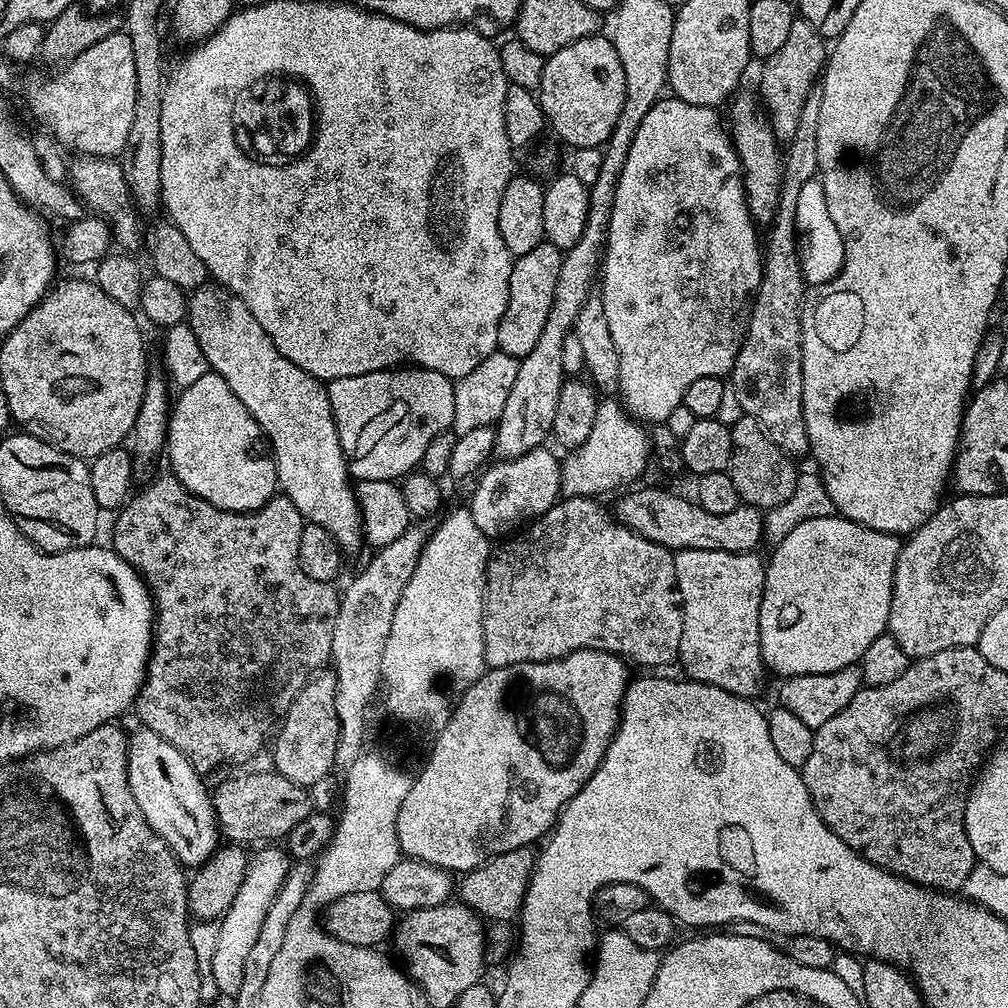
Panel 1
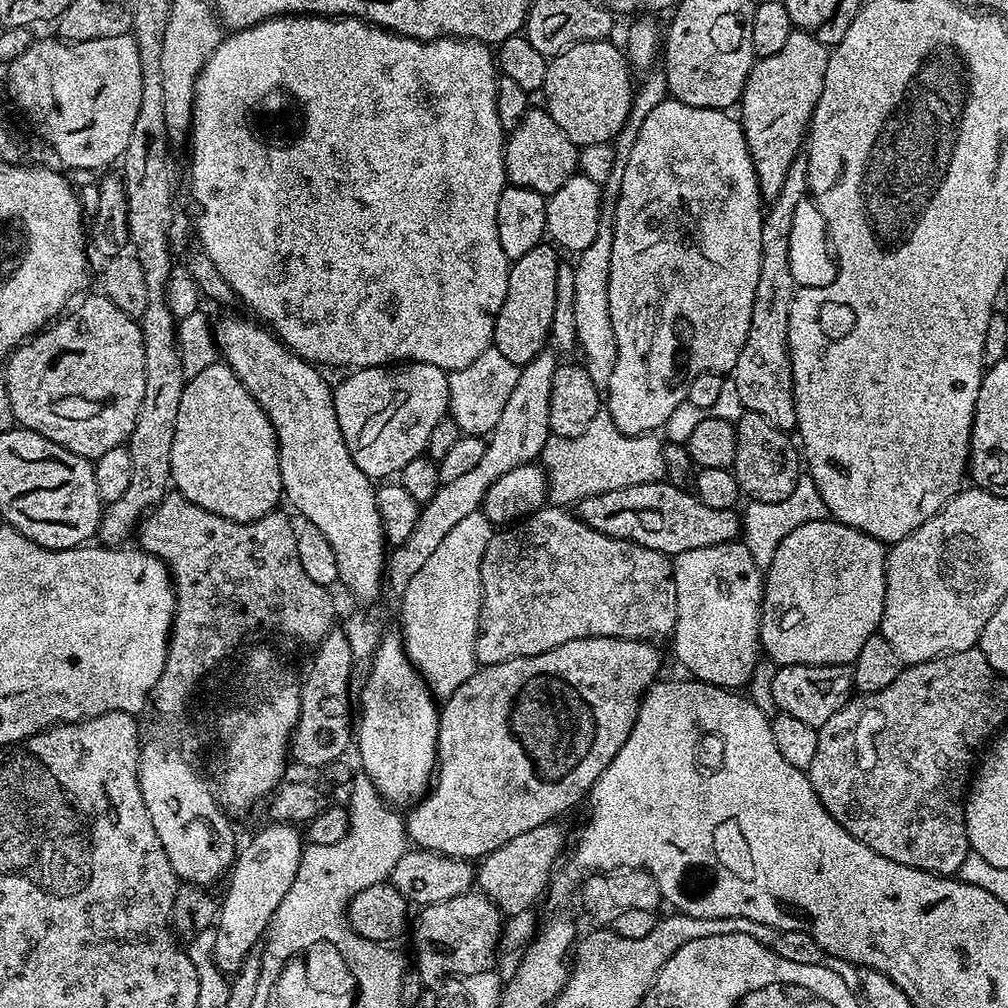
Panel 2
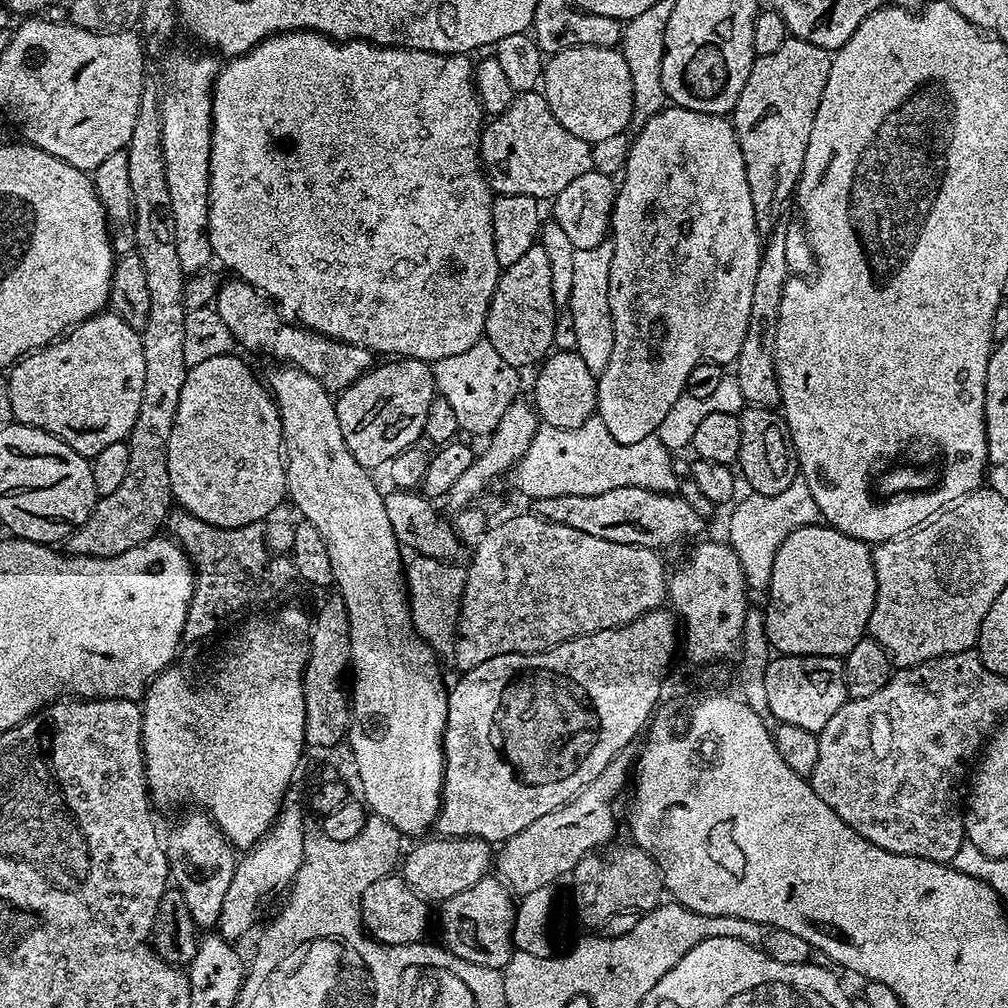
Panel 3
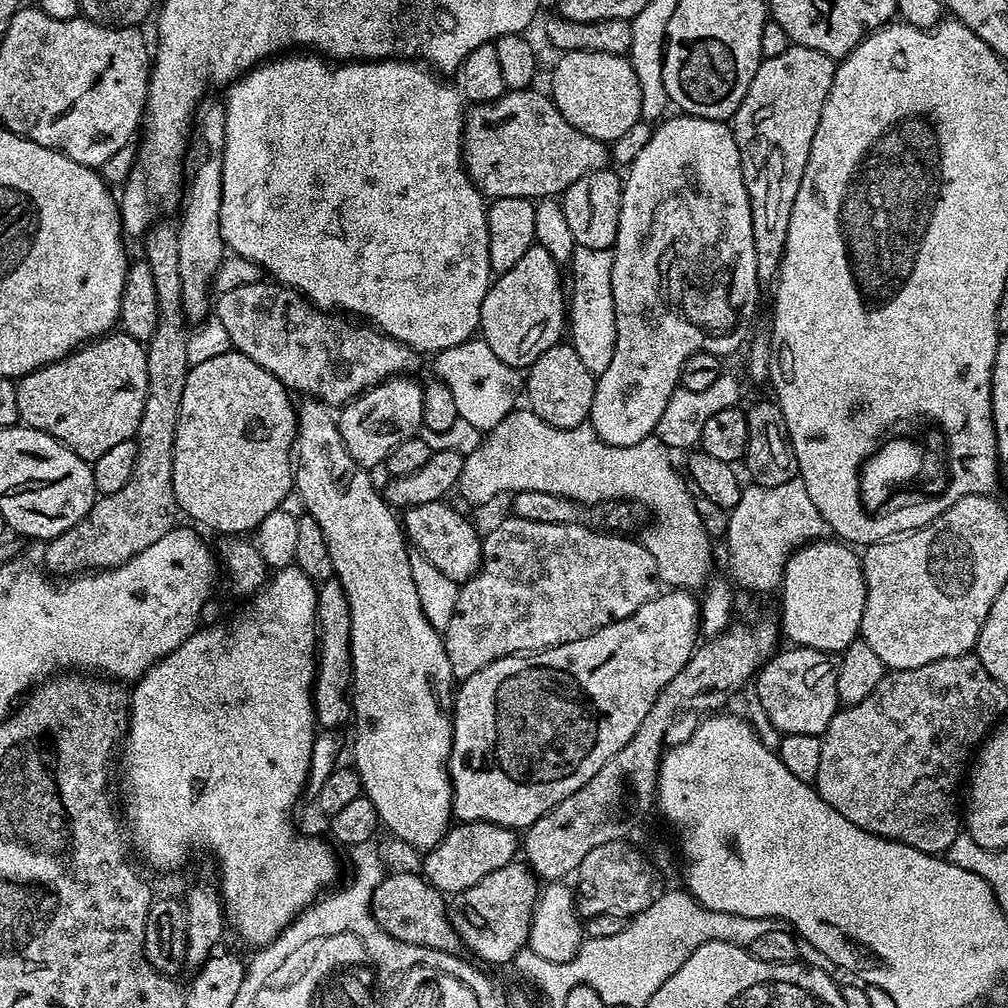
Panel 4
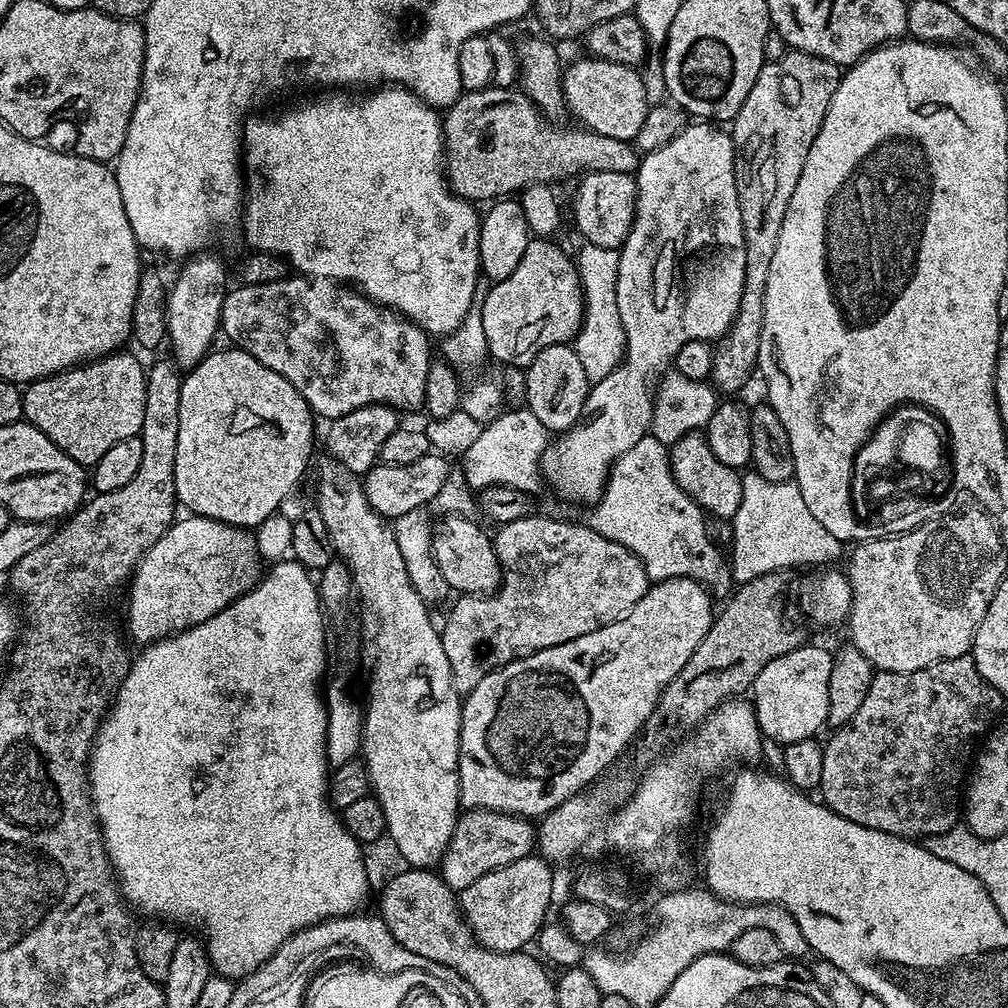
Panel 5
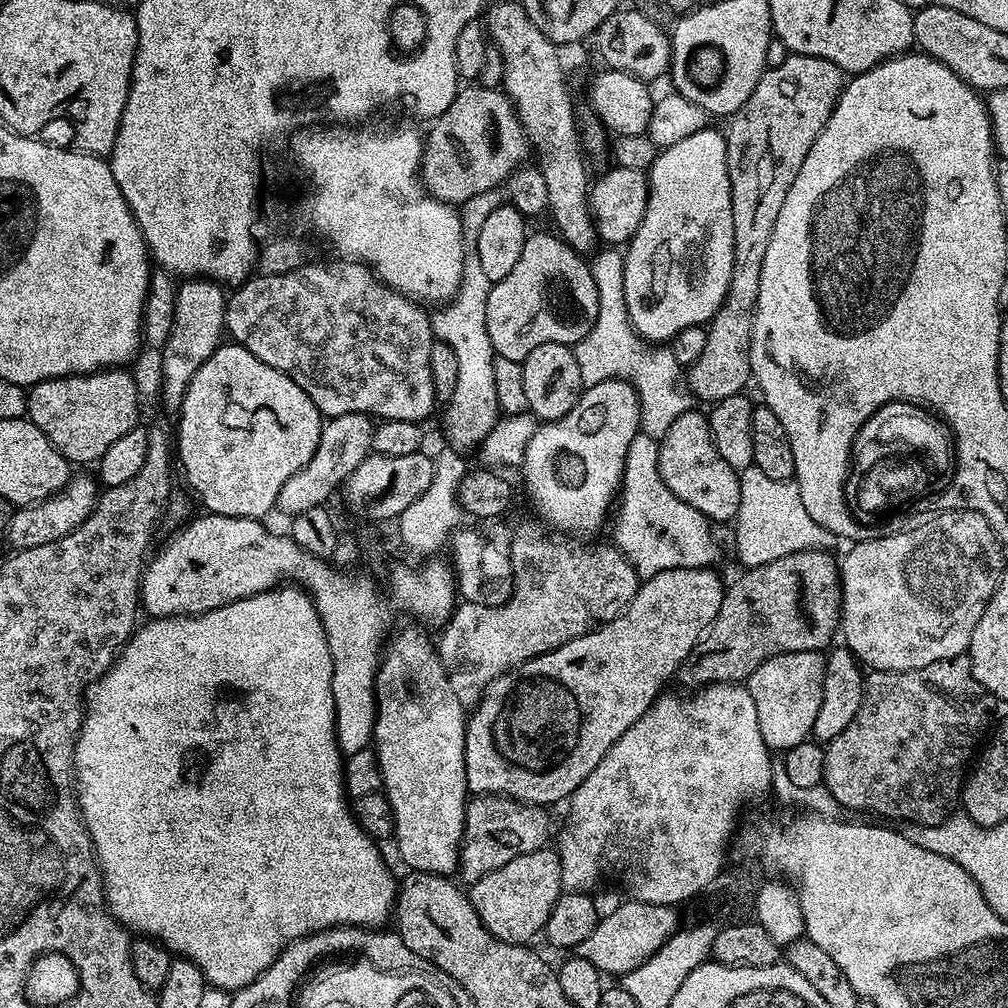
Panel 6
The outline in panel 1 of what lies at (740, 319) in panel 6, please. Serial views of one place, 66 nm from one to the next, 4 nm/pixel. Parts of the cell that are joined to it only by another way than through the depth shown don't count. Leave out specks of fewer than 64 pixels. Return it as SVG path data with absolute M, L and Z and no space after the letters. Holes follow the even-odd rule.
M798 18L790 26L790 35L786 37L782 50L770 54L763 61L758 96L765 113L770 117L772 133L776 135L777 141L787 142L794 138L794 130L798 130L798 118L802 115L802 104L806 102L810 90L817 87L828 54L825 37L814 30L810 22Z

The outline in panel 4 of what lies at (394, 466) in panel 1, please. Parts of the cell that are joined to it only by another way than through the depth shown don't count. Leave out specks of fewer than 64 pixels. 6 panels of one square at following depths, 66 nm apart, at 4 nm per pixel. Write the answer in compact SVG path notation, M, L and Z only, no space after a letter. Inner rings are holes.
M401 374L375 384L339 409L340 433L346 450L356 464L369 470L375 469L375 464L376 467L383 465L394 446L406 442L421 431L423 393L423 387L419 383L416 385L412 378Z

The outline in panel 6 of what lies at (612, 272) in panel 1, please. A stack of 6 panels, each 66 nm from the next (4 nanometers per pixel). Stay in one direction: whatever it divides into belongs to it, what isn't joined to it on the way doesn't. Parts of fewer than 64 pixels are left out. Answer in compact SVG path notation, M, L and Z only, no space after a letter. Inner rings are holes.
M715 126L698 130L698 134L690 134L690 138L682 138L682 142L674 142L674 146L663 149L657 155L652 167L647 169L648 201L646 214L626 245L623 253L625 262L625 300L626 310L629 312L629 322L637 335L649 342L668 342L682 330L699 324L707 325L724 304L724 299L730 286L730 274L734 274L734 206L730 202L730 174L728 173L728 141L725 133ZM610 380L585 387L570 414L537 427L524 451L522 471L524 484L532 495L532 504L541 516L539 519L549 529L584 538L587 532L598 531L607 516L609 519L620 491L620 480L624 477L630 442L634 442L636 433L640 431L639 410L639 396L635 388L625 380Z

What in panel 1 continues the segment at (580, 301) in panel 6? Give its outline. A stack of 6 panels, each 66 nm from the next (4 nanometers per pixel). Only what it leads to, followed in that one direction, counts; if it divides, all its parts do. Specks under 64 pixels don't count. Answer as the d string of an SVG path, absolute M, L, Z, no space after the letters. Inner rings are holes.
M545 242L534 246L534 250L530 250L530 254L522 254L513 259L506 314L502 314L502 322L498 326L499 351L521 358L530 354L530 350L533 350L534 346L537 345L542 328L546 324L546 318L549 317L551 303L554 302L555 287L558 285L558 276L560 269L562 269L564 255L565 253L558 246Z

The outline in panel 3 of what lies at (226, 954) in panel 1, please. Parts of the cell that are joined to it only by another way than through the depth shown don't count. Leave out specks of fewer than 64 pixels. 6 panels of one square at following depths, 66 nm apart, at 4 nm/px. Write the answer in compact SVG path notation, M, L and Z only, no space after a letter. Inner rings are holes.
M286 798L280 804L280 813L275 823L263 839L237 859L234 878L226 890L217 924L217 929L225 940L236 942L236 939L242 937L253 926L262 900L276 890L287 889L295 879L304 860L304 838L307 831L304 812L307 813L308 808L305 803L302 804Z

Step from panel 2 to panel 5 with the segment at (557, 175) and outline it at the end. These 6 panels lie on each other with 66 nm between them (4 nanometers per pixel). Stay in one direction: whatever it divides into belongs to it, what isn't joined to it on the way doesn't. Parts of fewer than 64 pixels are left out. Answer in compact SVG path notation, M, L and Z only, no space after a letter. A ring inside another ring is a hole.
M489 86L482 89L482 91L463 91L459 97L451 105L449 109L445 111L442 118L444 126L444 146L447 164L445 165L445 173L448 177L449 187L456 195L463 197L465 200L473 202L490 202L499 198L508 198L513 194L519 194L524 191L525 188L531 186L531 184L552 184L557 182L556 180L564 180L567 176L573 176L573 178L579 177L581 174L587 174L589 172L631 172L635 173L636 169L640 166L642 159L641 153L637 152L635 147L629 141L619 140L618 138L606 138L602 134L597 132L590 132L583 127L575 126L576 128L559 128L559 123L553 122L551 119L542 118L542 114L536 109L536 103L534 103L529 96L522 90L517 90L515 87L511 88L498 88L495 86Z

